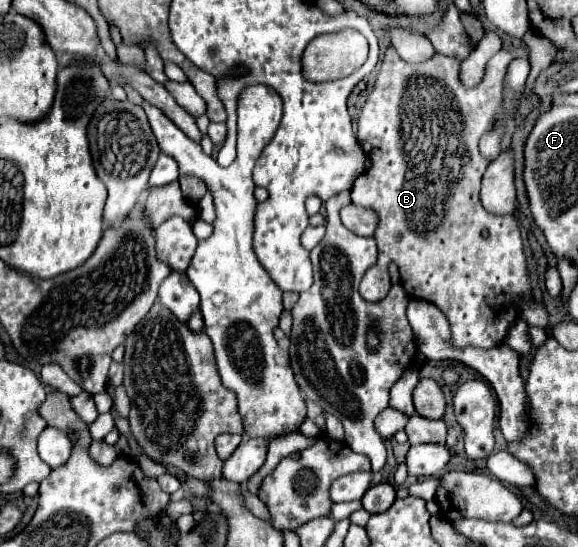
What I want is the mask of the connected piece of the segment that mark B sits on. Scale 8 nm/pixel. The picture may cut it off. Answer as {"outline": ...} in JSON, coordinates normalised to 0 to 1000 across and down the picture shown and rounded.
{"outline":[[[673,82],[670,93],[666,93],[666,104],[663,104],[663,115],[659,115],[659,130],[652,133],[649,148],[645,148],[645,163],[642,170],[635,174],[635,185],[631,185],[631,196],[625,203],[625,214],[618,221],[621,229],[621,243],[618,243],[618,254],[621,254],[621,265],[628,269],[631,283],[645,294],[642,309],[631,313],[631,327],[625,331],[614,331],[611,335],[611,349],[607,349],[607,364],[614,375],[625,375],[631,382],[645,382],[652,393],[656,393],[656,411],[645,426],[649,441],[652,441],[652,481],[642,484],[635,492],[635,499],[628,503],[625,510],[625,521],[621,521],[621,536],[628,547],[635,550],[656,550],[670,539],[673,532],[673,499],[670,499],[670,488],[673,481],[687,481],[690,488],[690,503],[694,503],[694,521],[697,528],[708,536],[708,543],[721,543],[721,547],[735,547],[749,558],[756,558],[777,583],[777,594],[780,594],[780,609],[784,609],[784,627],[791,627],[791,634],[808,634],[808,631],[818,631],[818,634],[832,634],[832,638],[849,638],[856,631],[867,631],[874,612],[877,612],[877,601],[881,594],[894,583],[894,558],[891,554],[891,539],[915,539],[915,510],[912,510],[912,484],[908,484],[908,463],[905,463],[905,441],[901,441],[901,426],[898,426],[898,415],[891,408],[891,400],[884,393],[874,393],[874,397],[860,397],[860,393],[849,393],[843,389],[832,371],[829,371],[829,342],[832,342],[832,324],[836,324],[836,313],[843,309],[843,294],[836,294],[836,287],[829,283],[829,250],[849,236],[849,225],[856,221],[856,214],[867,207],[867,166],[870,166],[870,141],[874,141],[874,130],[877,130],[877,119],[888,104],[912,104],[912,97],[905,90],[894,90],[894,93],[874,93],[867,90],[863,97],[856,97],[843,122],[839,122],[839,133],[836,133],[836,144],[825,159],[804,159],[798,152],[798,112],[787,108],[787,104],[773,104],[773,101],[763,101],[763,97],[753,97],[746,108],[735,108],[728,115],[704,115],[697,112],[683,90]]]}

